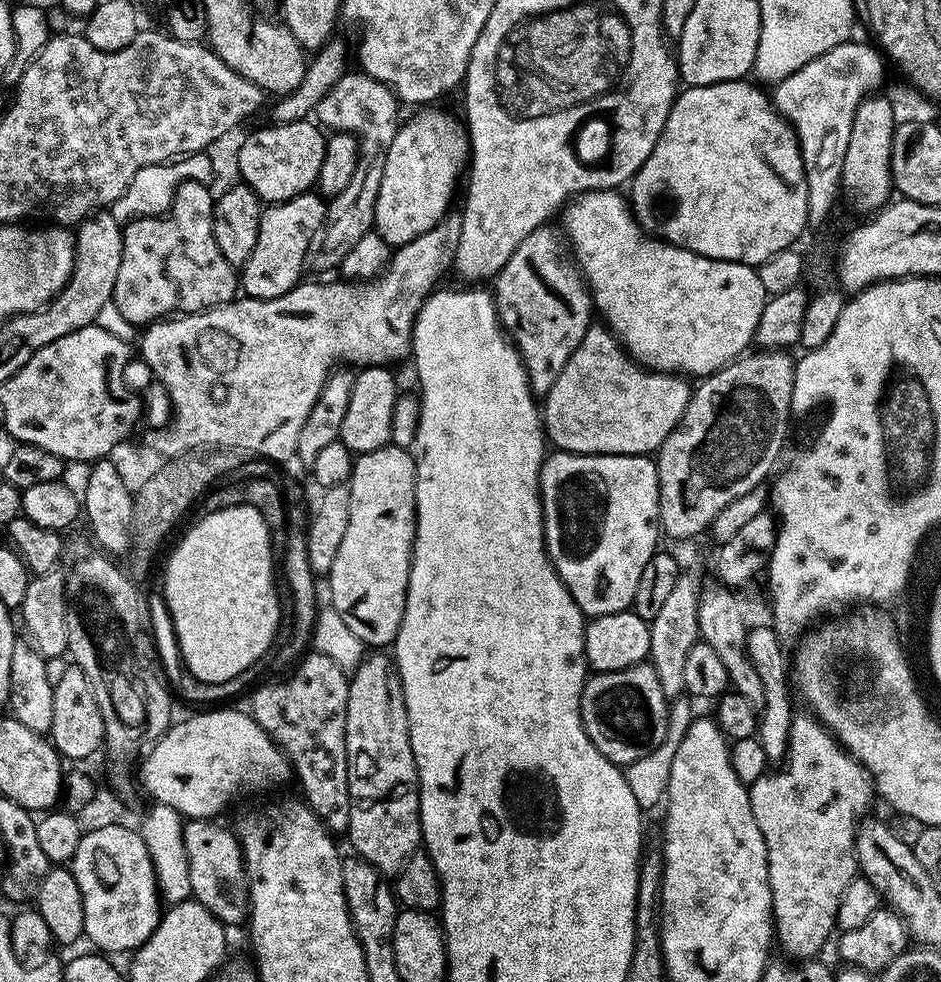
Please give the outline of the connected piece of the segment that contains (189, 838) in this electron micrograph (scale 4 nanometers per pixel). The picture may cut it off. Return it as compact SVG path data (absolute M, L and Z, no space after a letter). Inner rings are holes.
M215 819L188 820L184 826L184 841L186 854L190 862L190 890L191 899L198 901L214 918L218 918L225 926L232 924L243 925L248 919L248 876L244 873L244 852L240 848L240 838L235 831L232 832L222 825L216 824Z

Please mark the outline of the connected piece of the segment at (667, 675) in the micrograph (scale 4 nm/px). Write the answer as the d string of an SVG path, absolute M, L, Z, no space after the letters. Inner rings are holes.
M688 565L681 571L675 580L674 587L670 590L669 597L658 614L650 622L651 650L649 661L655 673L658 674L662 685L662 692L669 700L683 695L686 690L685 672L688 654L693 646L699 643L700 627L698 626L698 598L704 585L702 570L698 566Z

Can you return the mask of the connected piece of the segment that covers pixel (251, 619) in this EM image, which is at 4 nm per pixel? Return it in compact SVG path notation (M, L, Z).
M235 504L219 512L210 512L201 515L201 520L181 538L176 544L176 549L172 552L172 557L168 560L168 565L164 568L164 600L168 603L168 612L172 615L172 628L176 631L176 640L180 643L180 656L184 659L184 664L188 667L188 672L193 681L201 684L225 684L236 674L241 674L248 667L254 666L260 659L275 645L276 632L282 623L282 613L280 614L280 596L276 593L276 574L278 568L272 565L272 538L274 532L268 528L262 514L254 510L254 506L249 504Z

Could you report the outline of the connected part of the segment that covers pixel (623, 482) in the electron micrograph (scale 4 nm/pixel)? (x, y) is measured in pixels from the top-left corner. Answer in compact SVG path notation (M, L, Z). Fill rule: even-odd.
M553 451L545 459L540 471L540 501L544 507L544 541L548 547L548 557L552 559L554 570L562 578L566 590L578 602L578 606L584 611L585 617L605 616L606 614L618 614L627 612L632 608L634 594L638 590L638 578L642 578L642 570L646 570L646 562L650 562L658 551L656 543L662 540L660 529L660 483L658 482L658 470L655 459L651 455L646 456L583 456L580 452Z

